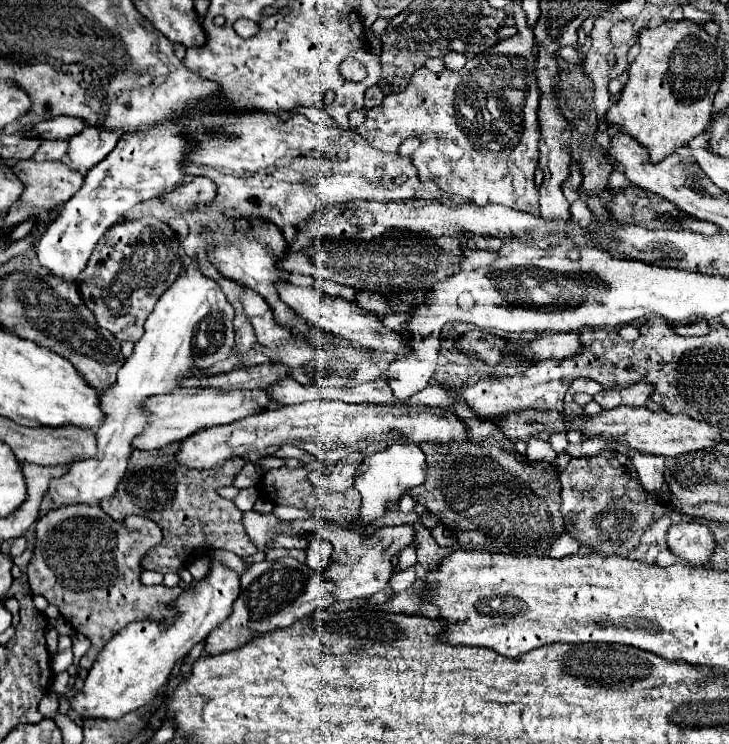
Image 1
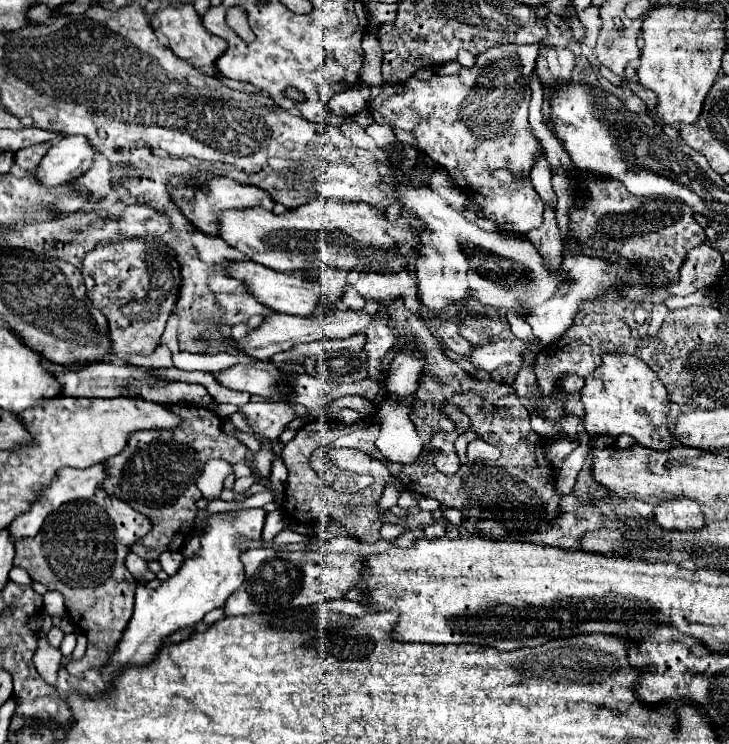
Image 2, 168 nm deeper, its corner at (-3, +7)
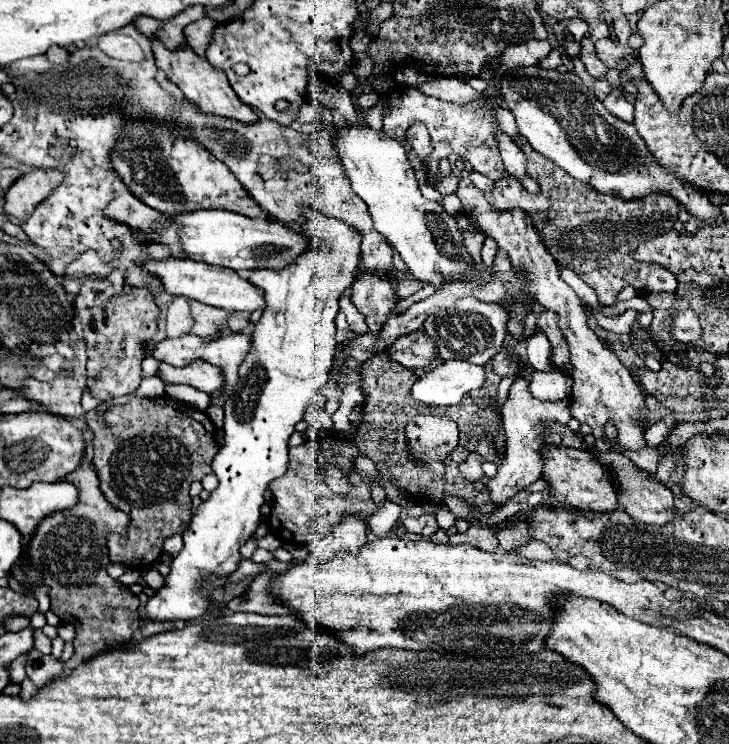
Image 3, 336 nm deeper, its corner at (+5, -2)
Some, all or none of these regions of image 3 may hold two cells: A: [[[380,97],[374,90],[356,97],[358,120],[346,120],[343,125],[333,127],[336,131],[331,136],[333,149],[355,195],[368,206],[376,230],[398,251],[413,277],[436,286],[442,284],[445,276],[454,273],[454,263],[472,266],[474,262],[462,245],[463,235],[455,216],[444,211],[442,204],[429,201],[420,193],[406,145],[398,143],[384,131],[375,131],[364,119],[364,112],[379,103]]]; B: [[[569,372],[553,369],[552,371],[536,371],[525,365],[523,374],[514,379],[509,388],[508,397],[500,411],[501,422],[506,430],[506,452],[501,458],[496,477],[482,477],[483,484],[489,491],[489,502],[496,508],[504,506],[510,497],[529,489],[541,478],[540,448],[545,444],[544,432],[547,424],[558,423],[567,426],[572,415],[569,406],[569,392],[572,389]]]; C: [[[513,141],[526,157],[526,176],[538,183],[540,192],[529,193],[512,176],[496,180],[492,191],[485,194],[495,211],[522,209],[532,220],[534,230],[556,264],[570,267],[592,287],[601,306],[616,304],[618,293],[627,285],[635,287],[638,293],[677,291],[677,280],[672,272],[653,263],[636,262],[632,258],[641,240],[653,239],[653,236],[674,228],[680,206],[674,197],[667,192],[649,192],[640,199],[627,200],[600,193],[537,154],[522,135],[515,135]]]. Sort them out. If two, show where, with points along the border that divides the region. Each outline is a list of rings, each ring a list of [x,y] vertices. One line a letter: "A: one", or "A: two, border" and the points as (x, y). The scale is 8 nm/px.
A: one
B: two, border (532, 370), (527, 385), (528, 391), (531, 394), (540, 400), (566, 400), (568, 402)
C: one

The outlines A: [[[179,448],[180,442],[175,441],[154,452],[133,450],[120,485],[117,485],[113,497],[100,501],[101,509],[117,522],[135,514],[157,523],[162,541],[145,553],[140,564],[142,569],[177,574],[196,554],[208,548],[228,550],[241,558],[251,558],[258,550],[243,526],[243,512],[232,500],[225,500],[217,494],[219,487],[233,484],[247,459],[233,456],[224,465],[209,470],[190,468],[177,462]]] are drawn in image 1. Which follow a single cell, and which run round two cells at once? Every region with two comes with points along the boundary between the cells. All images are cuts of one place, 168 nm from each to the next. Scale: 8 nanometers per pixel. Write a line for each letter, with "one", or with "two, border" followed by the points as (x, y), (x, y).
A: one

